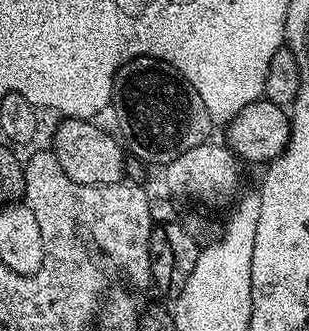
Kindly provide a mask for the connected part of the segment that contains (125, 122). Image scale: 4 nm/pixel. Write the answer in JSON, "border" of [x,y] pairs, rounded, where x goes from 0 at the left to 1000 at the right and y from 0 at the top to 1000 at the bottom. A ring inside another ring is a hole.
{"border":[[[434,175],[408,187],[372,221],[353,308],[372,317],[382,402],[401,420],[424,417],[424,453],[463,489],[557,489],[586,459],[612,459],[612,447],[638,447],[638,435],[686,414],[689,372],[663,314],[650,314],[650,290],[638,290],[586,215],[518,175]]]}

